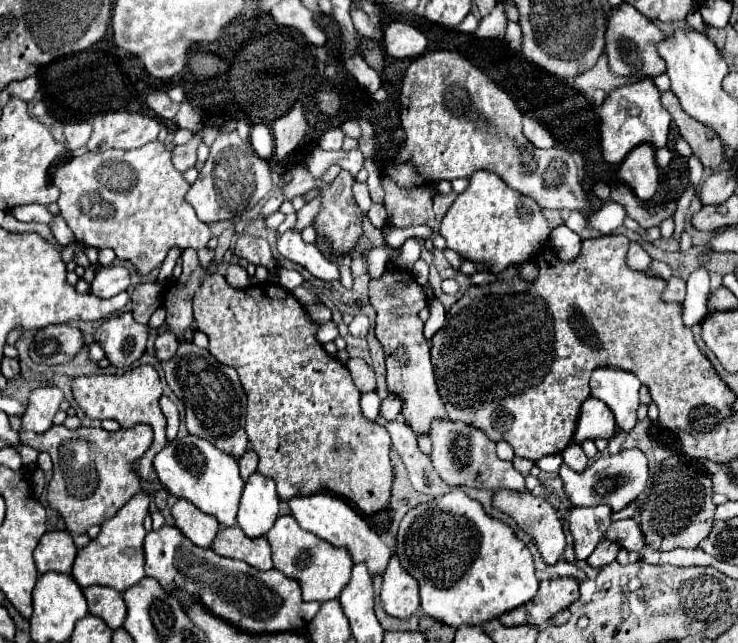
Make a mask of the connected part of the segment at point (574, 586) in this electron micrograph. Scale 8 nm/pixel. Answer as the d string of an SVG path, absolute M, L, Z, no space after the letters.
M549 578L539 584L539 592L529 604L505 612L499 616L503 626L533 624L543 626L557 612L569 608L579 598L579 580L577 578Z

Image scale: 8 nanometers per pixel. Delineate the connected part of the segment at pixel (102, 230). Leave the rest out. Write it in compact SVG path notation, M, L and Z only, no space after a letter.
M151 142L137 150L107 150L103 154L87 152L79 158L71 158L69 162L57 166L53 174L53 184L61 190L57 206L67 226L75 234L75 240L83 246L93 246L97 250L115 250L119 260L131 262L141 274L157 268L165 260L169 248L177 246L181 250L201 250L207 248L207 242L211 238L209 226L197 218L193 206L185 200L191 184L183 178L179 170L173 168L171 152L161 142Z

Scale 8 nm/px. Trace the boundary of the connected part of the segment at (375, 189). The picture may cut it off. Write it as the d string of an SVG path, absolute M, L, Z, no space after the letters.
M365 160L363 168L369 172L369 178L367 178L367 186L369 186L369 192L371 192L371 200L373 202L381 202L383 200L383 188L379 184L379 166L373 162L373 160Z

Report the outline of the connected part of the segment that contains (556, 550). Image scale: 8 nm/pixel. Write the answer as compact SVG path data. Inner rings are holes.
M497 490L493 496L493 506L505 514L509 514L521 530L525 530L527 534L533 536L545 564L555 564L561 560L563 552L565 552L565 530L563 530L563 522L561 516L557 514L557 510L549 504L547 498L543 496L533 496L531 492L513 492L513 490Z

